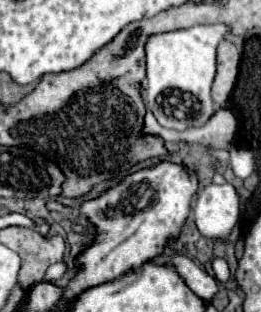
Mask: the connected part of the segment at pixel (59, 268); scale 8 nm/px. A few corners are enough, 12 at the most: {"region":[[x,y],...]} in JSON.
{"region":[[65,261],[51,265],[45,273],[45,281],[55,283],[65,275]]}

